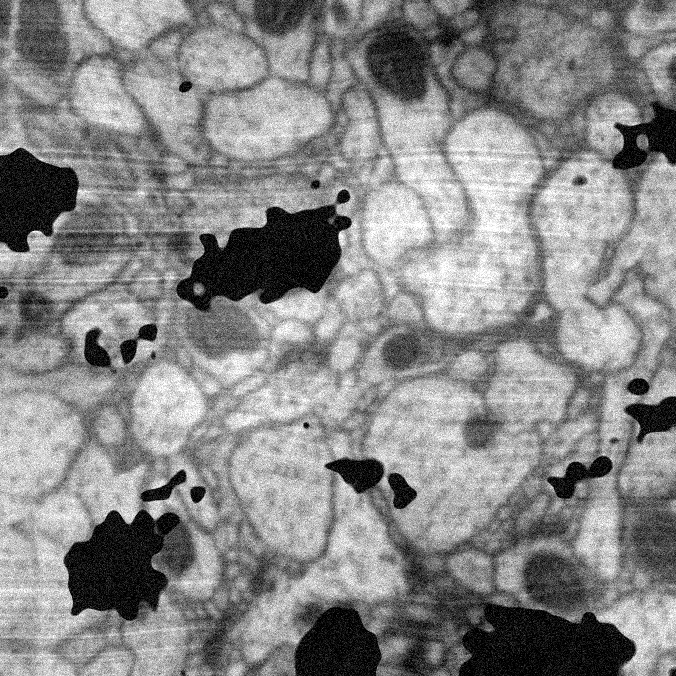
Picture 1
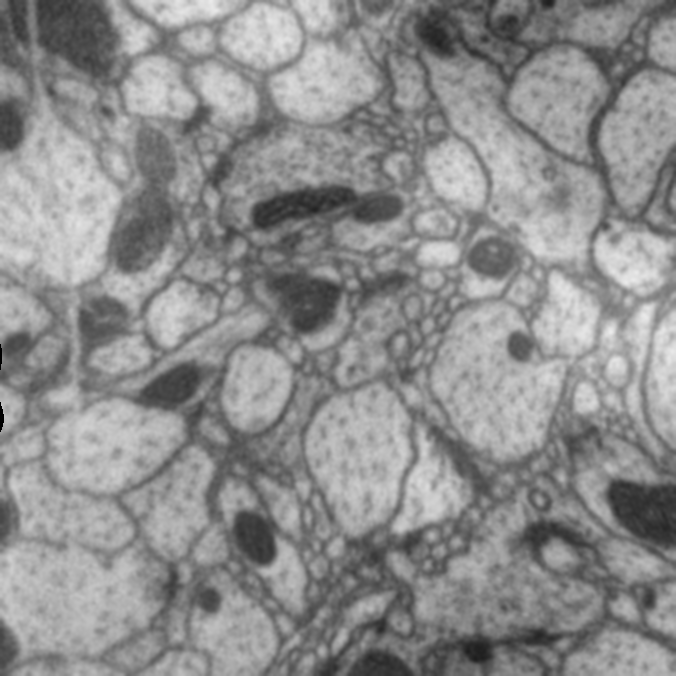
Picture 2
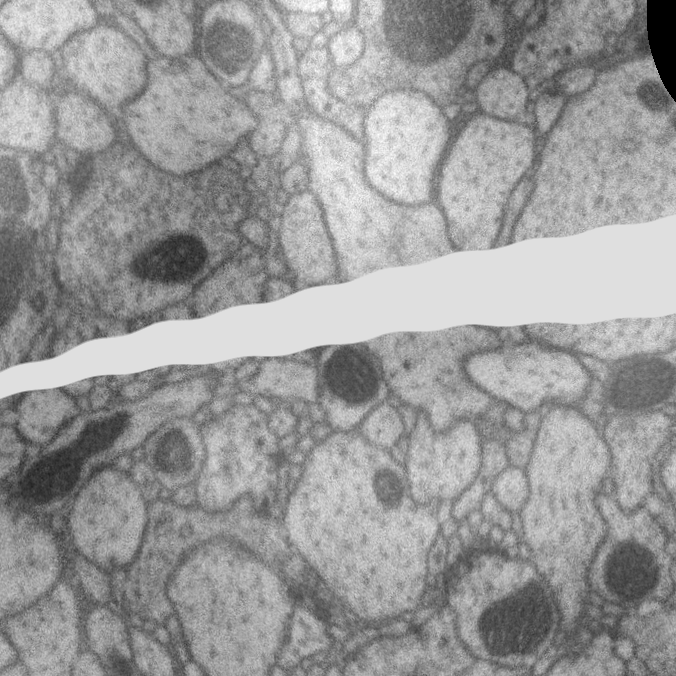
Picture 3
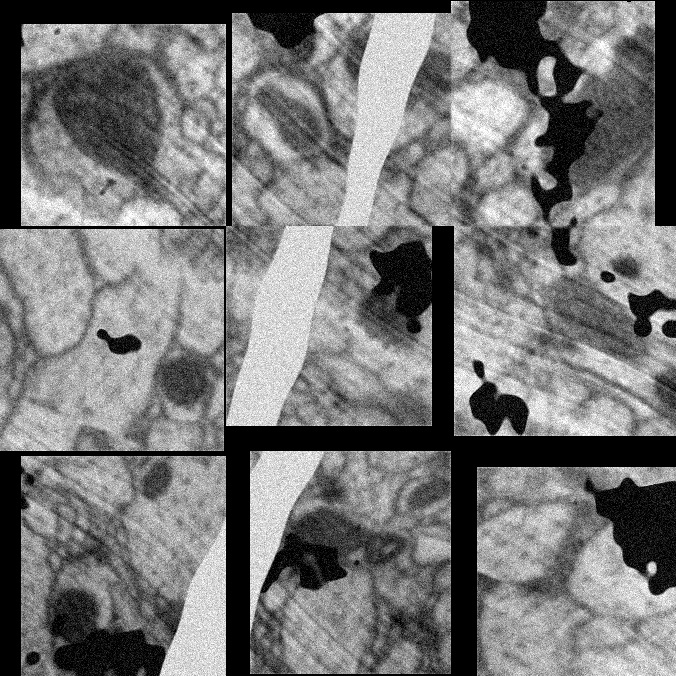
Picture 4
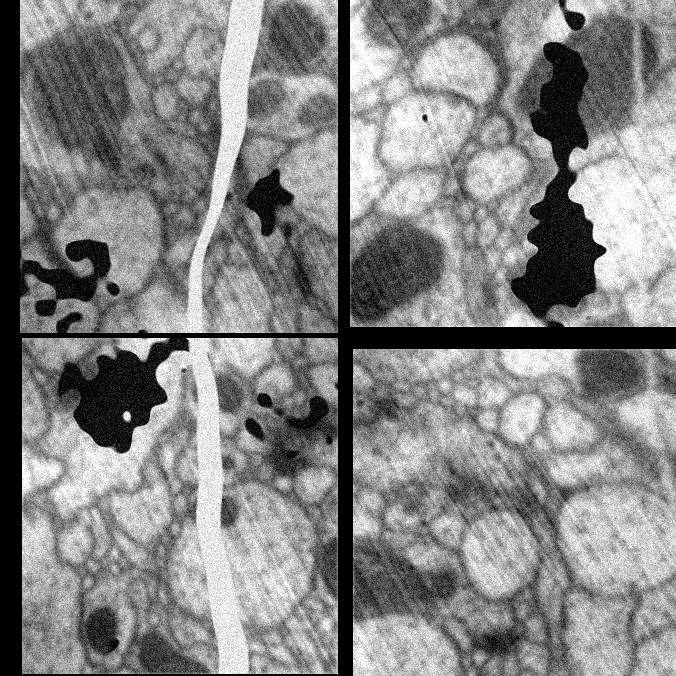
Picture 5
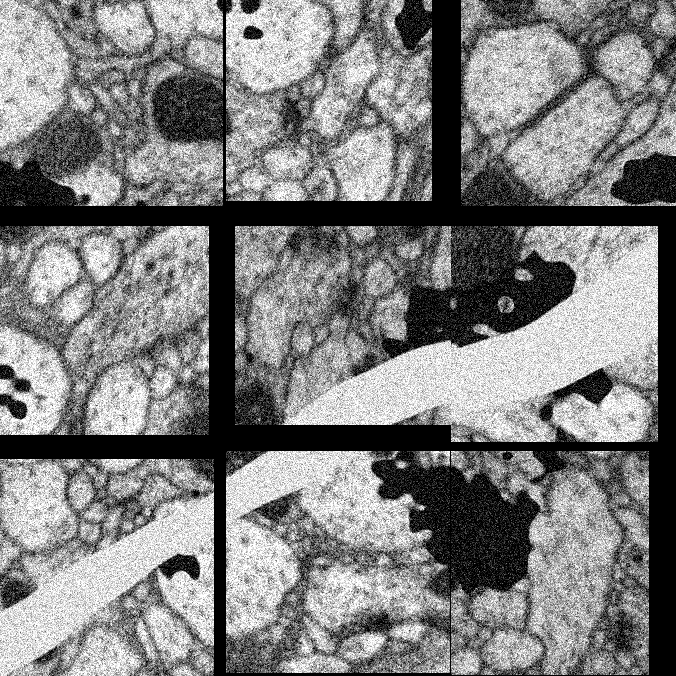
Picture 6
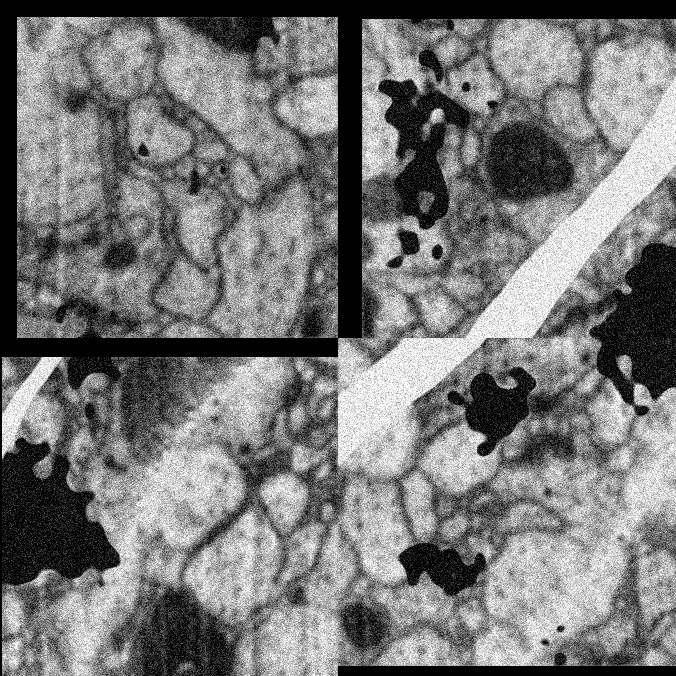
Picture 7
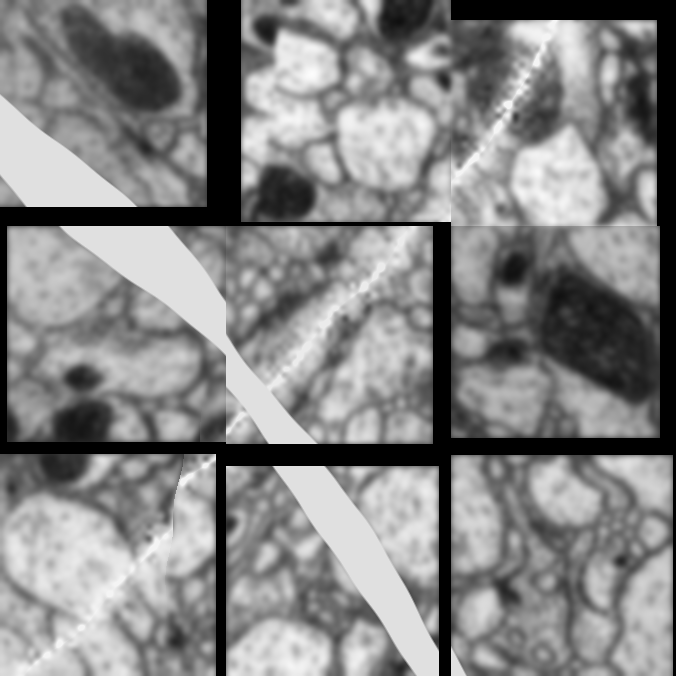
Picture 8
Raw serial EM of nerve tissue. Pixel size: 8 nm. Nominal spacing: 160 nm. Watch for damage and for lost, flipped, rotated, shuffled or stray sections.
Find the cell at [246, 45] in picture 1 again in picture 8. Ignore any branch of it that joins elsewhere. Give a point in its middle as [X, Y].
[282, 120]

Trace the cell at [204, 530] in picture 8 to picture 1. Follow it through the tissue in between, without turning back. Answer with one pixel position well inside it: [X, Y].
[168, 405]

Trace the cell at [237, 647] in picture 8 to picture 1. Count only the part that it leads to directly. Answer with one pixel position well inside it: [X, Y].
[285, 479]

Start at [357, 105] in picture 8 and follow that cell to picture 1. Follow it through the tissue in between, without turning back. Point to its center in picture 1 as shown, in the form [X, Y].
[277, 119]

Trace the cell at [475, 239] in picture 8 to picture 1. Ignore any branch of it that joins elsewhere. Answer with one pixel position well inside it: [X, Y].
[395, 219]

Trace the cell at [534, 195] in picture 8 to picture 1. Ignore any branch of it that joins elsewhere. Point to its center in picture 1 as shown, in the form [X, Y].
[486, 283]

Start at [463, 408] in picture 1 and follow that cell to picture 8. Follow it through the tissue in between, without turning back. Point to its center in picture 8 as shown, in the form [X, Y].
[424, 521]

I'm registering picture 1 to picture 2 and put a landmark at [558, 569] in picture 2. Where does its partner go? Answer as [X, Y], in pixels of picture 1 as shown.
[456, 643]

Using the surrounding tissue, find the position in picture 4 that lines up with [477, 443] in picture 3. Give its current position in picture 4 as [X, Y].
[61, 461]

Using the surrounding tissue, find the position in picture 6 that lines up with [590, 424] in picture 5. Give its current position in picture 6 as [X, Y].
[23, 274]

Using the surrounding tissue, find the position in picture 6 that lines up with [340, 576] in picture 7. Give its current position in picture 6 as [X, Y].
[3, 553]

